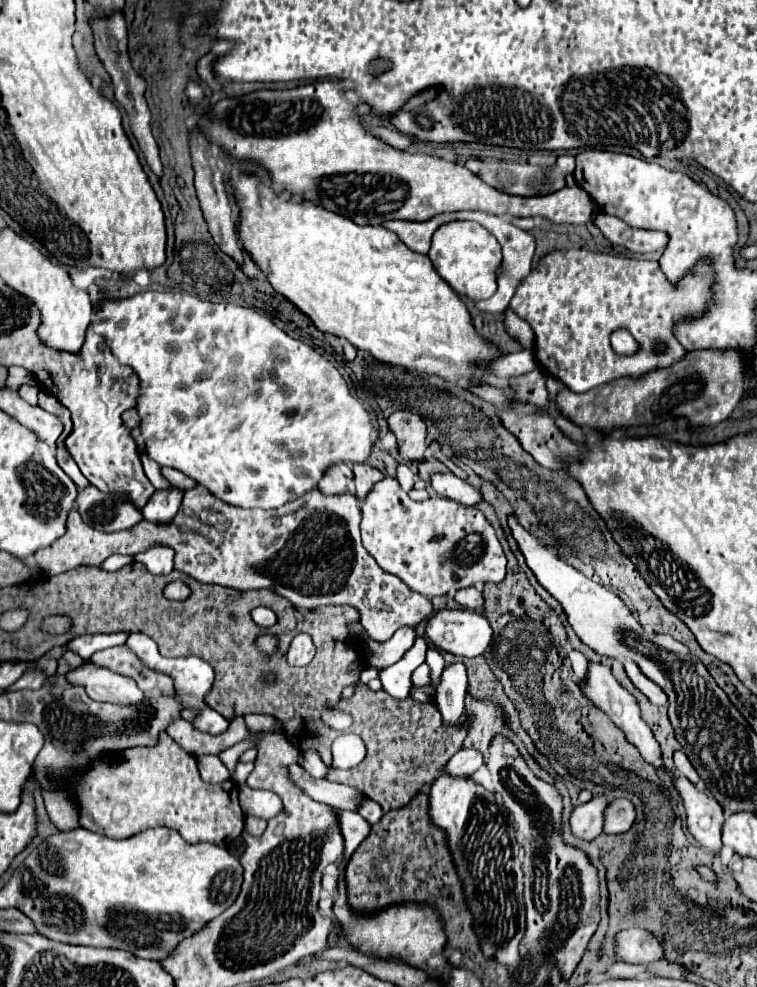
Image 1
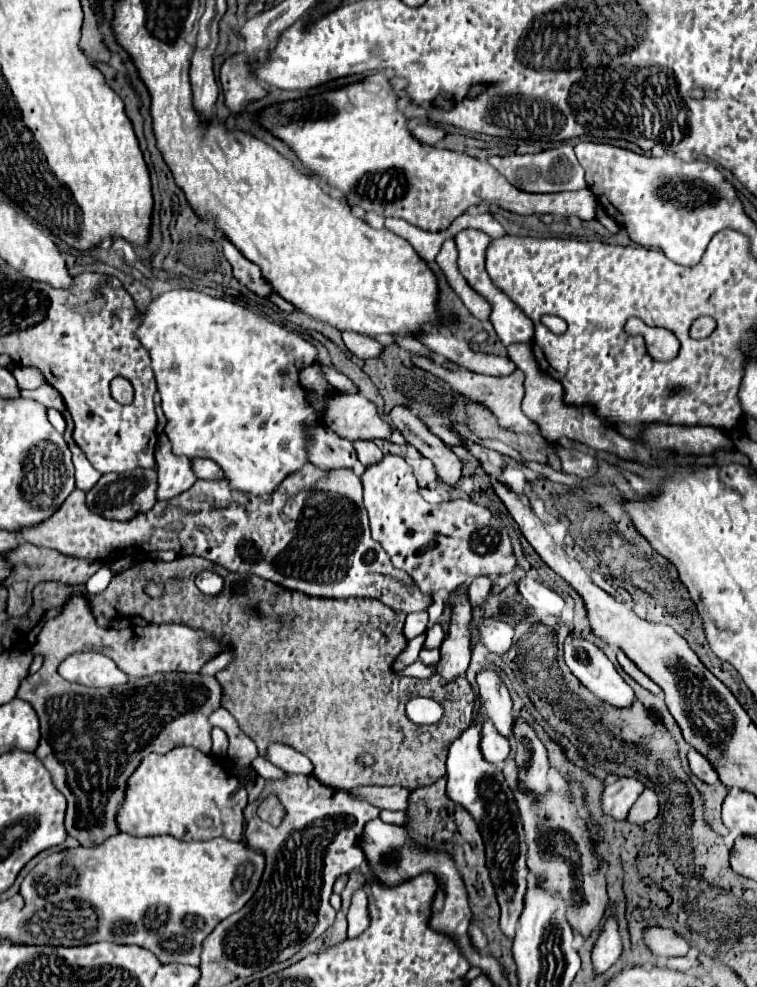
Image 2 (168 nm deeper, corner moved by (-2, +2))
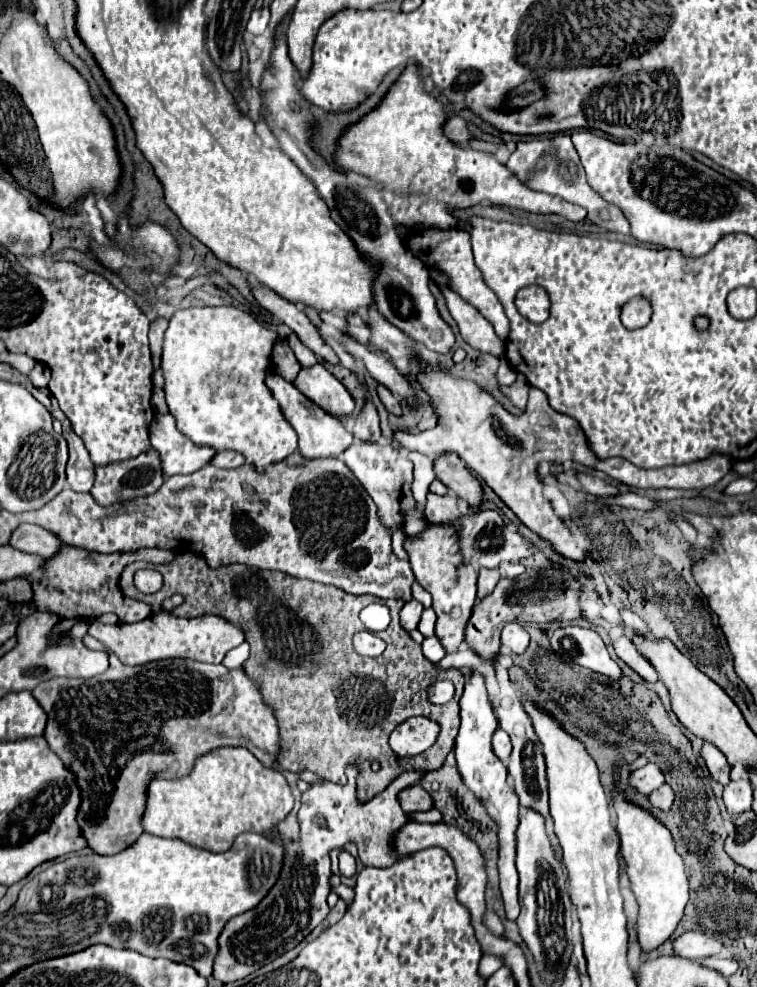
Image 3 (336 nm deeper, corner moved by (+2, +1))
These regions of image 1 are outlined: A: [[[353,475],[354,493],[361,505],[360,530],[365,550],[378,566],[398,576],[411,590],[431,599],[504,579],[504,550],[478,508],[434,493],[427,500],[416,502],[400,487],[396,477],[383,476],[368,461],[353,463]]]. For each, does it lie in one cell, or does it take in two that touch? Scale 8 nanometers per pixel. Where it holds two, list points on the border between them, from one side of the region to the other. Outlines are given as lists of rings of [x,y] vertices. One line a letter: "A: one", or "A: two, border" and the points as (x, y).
A: two, border (383, 476), (369, 490), (360, 502)

